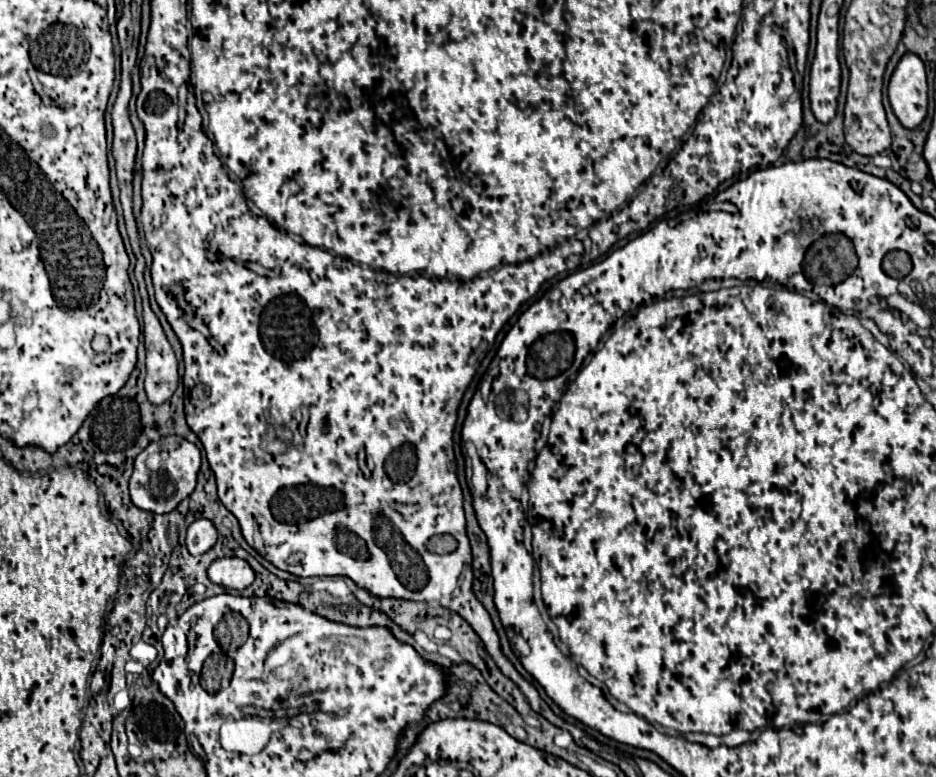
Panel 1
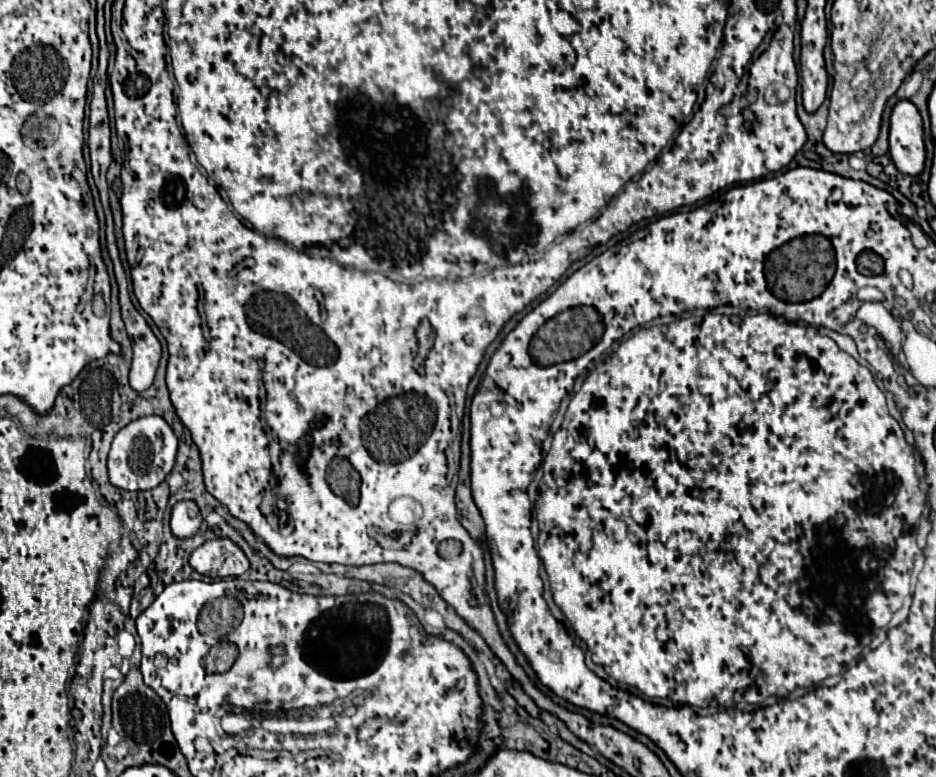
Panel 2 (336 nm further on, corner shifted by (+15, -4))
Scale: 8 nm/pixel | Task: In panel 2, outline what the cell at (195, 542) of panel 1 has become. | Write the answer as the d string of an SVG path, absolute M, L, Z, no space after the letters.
M181 500L173 506L171 530L177 538L193 536L201 526L201 512L193 500Z

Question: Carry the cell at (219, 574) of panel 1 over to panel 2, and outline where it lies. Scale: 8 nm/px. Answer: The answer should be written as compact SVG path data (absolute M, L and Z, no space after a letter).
M213 538L193 550L189 564L203 576L227 578L241 576L249 568L243 550L229 538Z

